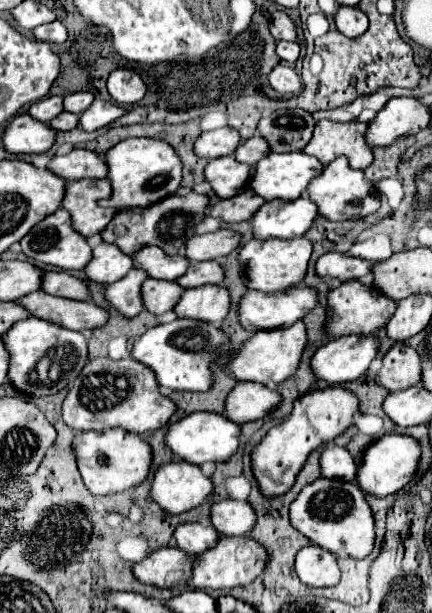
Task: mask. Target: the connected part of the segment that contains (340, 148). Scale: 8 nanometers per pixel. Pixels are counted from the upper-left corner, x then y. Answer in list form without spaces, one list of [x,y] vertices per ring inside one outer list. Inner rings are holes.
[[[320,120],[314,126],[312,138],[306,144],[304,152],[308,156],[318,158],[324,166],[330,164],[338,156],[346,156],[350,162],[350,168],[354,170],[364,170],[372,162],[372,150],[366,146],[364,132],[366,132],[364,122],[330,122],[330,120]]]

